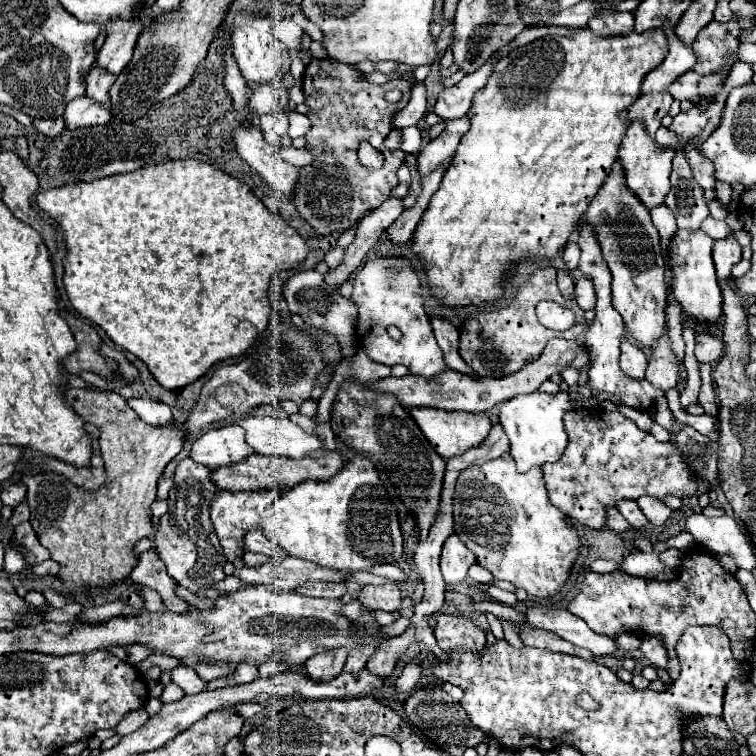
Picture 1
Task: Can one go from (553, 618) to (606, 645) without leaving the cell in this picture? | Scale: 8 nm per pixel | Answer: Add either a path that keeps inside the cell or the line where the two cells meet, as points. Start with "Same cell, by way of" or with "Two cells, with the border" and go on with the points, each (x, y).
Same cell, by way of (585, 633)

